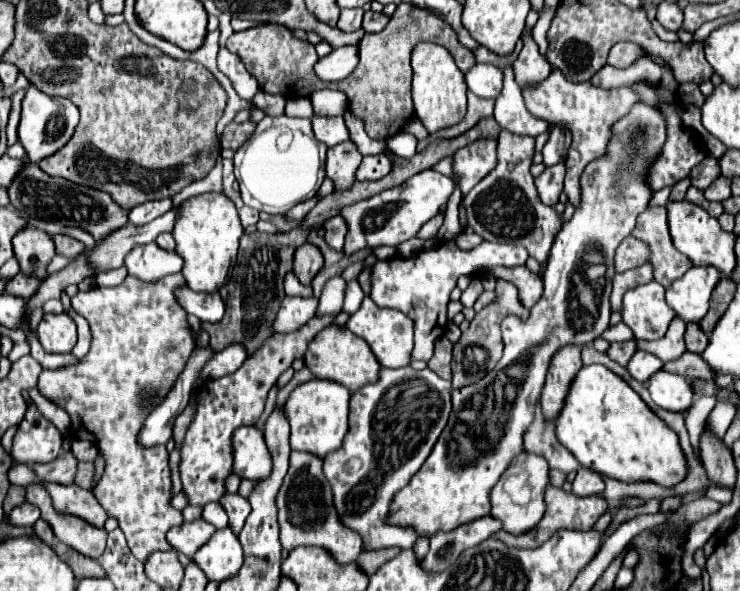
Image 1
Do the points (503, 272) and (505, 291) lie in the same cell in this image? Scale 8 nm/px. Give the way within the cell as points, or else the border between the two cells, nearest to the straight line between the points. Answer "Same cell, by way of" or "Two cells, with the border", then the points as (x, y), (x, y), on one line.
Two cells, with the border (497, 278), (507, 279), (508, 281), (517, 284), (517, 286), (519, 287), (520, 299), (522, 300), (522, 303), (530, 310)

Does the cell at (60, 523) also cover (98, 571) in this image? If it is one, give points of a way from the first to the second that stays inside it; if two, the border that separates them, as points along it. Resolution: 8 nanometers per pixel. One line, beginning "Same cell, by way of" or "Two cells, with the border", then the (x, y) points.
Two cells, with the border (56, 541), (65, 543), (68, 547), (78, 551), (78, 553), (86, 555), (86, 557), (98, 560)

